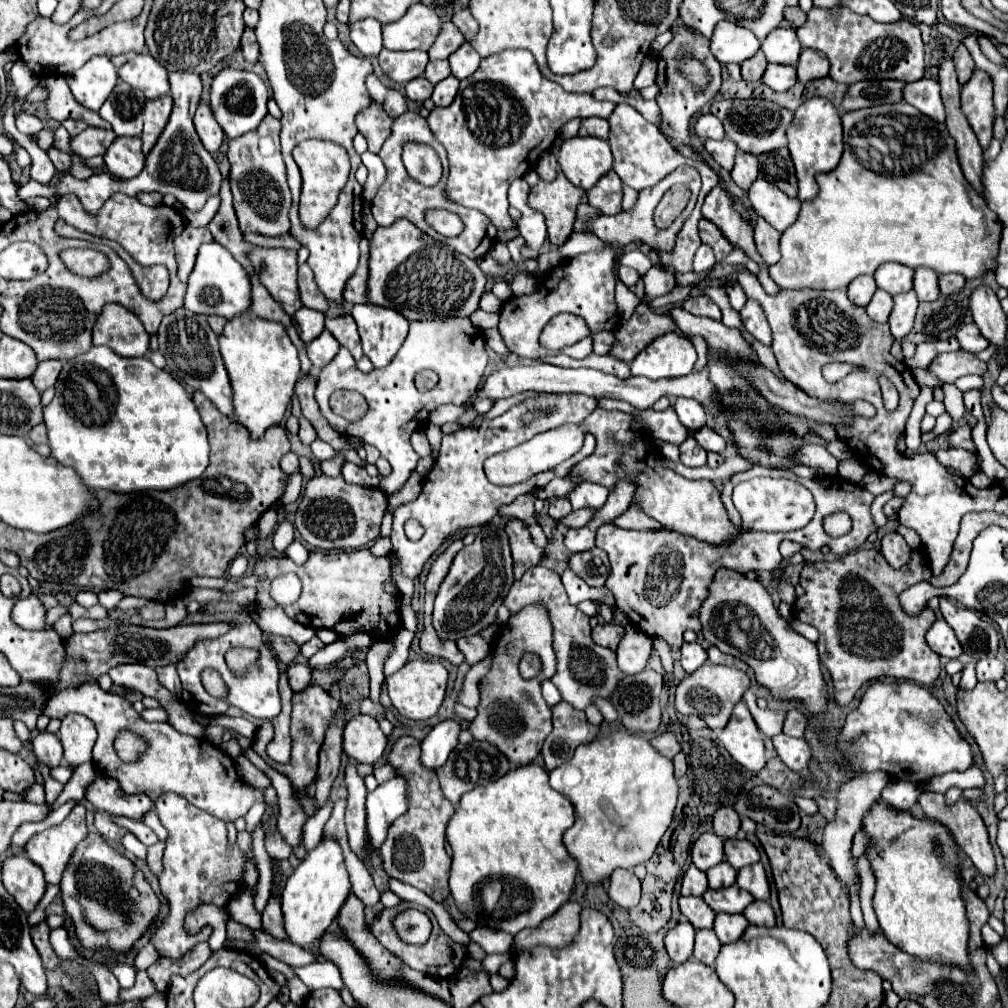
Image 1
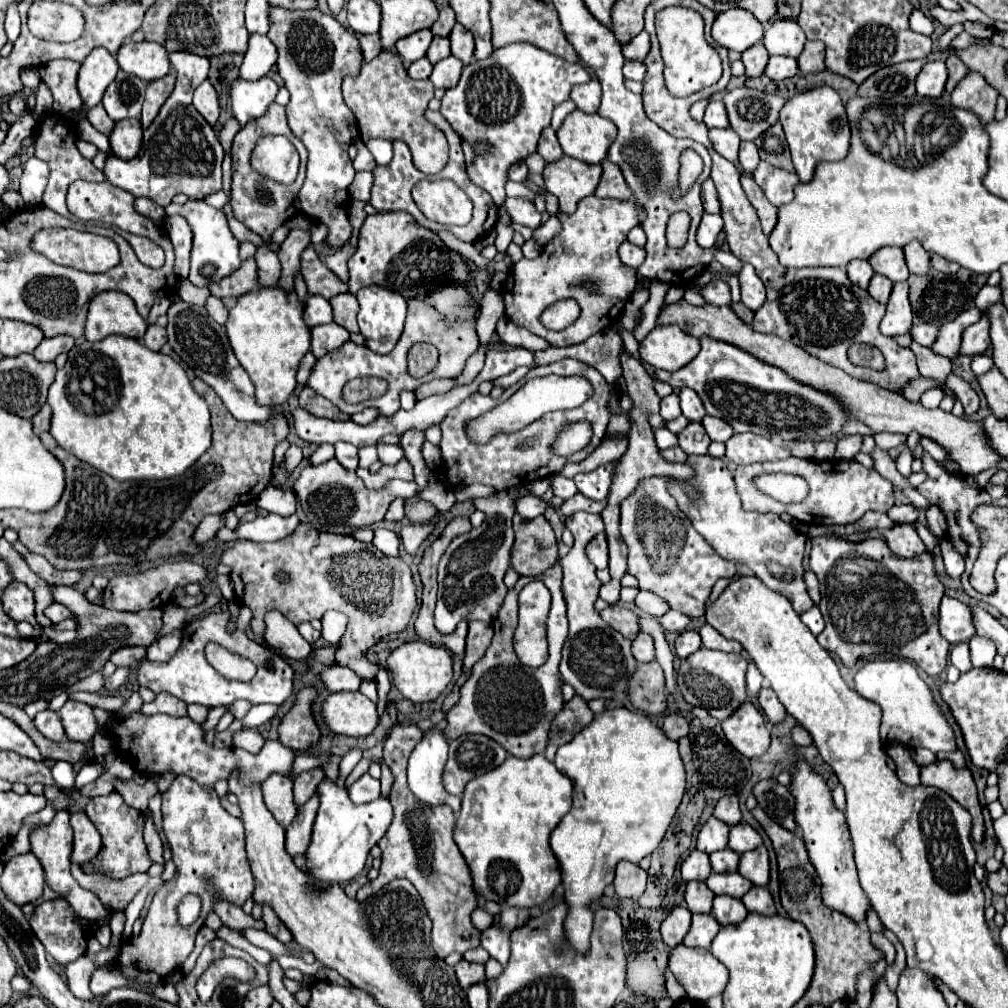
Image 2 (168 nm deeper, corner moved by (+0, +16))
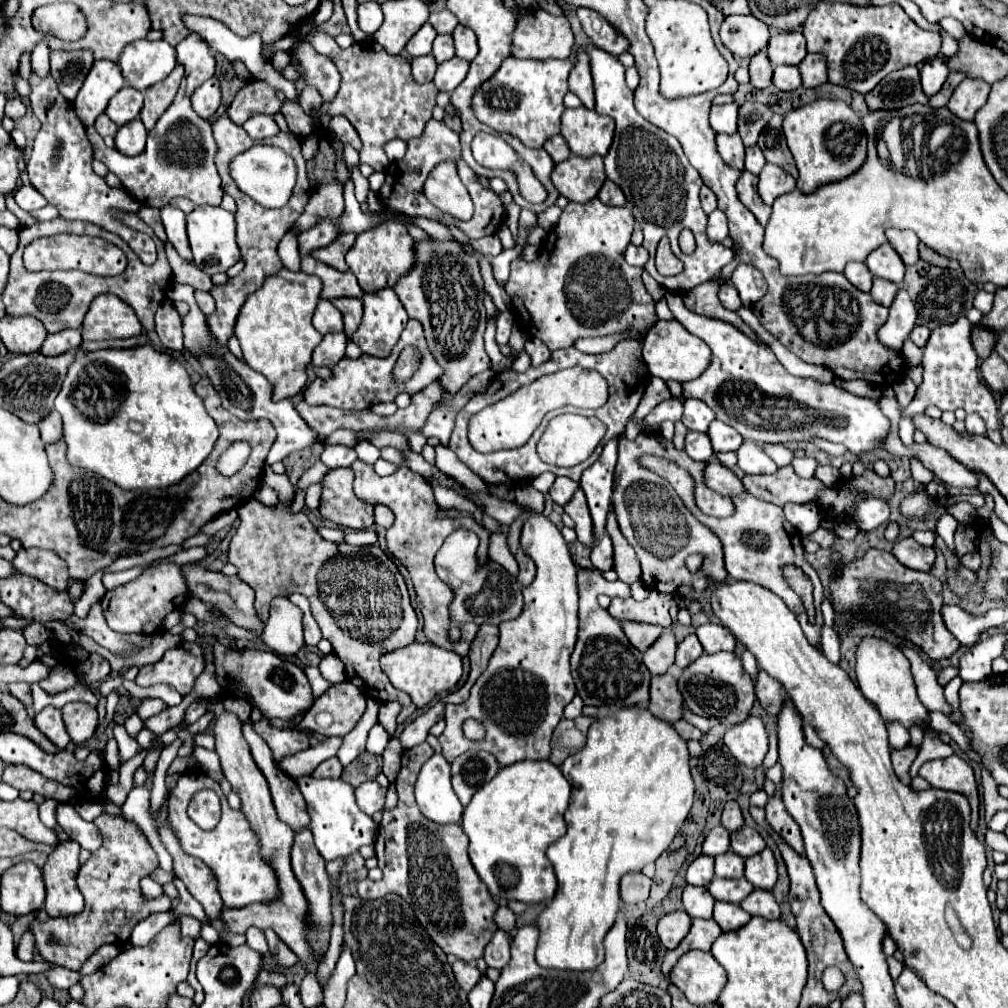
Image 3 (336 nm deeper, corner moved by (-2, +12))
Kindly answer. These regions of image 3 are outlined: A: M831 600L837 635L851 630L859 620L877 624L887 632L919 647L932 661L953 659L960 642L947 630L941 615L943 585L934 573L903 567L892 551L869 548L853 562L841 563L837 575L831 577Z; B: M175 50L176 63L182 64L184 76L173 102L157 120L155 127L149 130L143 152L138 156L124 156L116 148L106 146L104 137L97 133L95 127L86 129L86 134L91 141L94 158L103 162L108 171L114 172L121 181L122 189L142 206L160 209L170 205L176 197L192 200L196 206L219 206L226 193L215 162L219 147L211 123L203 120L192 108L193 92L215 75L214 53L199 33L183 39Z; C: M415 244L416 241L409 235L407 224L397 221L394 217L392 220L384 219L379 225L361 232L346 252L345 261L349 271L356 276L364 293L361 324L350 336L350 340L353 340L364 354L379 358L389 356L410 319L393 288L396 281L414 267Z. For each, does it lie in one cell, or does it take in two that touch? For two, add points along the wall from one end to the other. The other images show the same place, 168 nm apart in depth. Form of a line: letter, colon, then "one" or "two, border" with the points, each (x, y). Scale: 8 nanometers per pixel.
A: one
B: one
C: two, border (392, 288), (383, 287), (376, 291), (364, 293)

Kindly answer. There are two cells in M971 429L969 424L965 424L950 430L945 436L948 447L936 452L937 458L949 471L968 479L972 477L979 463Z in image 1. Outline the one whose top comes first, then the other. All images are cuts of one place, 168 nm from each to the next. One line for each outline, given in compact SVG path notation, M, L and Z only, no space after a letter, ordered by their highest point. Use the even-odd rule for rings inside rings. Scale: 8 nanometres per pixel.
M965 424L965 426L962 425L955 430L950 430L945 436L947 446L950 449L962 449L969 453L976 453L977 448L973 444L971 429L972 427L969 424Z
M950 447L939 450L936 456L953 474L968 479L972 477L979 463L976 453L969 453L962 449L950 449Z

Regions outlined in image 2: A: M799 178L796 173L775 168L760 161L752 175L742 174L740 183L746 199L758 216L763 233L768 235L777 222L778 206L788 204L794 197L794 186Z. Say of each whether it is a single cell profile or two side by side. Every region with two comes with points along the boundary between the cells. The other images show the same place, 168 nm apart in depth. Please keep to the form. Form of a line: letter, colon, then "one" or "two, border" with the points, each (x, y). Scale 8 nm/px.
A: two, border (752, 175), (751, 177), (766, 199), (777, 207)

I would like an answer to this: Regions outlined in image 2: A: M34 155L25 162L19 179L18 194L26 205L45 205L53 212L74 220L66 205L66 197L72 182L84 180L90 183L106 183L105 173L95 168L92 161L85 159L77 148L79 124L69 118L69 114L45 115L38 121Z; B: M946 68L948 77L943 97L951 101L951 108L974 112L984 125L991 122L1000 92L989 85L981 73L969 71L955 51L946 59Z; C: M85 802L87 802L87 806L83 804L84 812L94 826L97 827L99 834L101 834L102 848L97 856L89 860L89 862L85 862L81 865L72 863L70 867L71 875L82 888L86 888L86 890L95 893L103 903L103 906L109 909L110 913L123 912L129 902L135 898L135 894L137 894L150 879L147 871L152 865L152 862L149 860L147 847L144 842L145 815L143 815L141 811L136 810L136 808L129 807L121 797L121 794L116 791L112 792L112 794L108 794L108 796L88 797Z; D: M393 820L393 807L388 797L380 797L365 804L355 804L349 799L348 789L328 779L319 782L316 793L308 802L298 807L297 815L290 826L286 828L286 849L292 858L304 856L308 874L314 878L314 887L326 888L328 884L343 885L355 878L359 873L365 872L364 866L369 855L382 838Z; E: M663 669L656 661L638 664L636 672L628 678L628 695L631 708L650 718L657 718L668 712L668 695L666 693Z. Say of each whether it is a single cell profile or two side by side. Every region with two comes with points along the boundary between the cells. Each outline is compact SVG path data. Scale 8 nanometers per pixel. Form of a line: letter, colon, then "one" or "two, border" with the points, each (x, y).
A: two, border (34, 155), (48, 168), (47, 180), (41, 197), (42, 204)
B: two, border (969, 72), (954, 86), (948, 98)
C: two, border (81, 865), (80, 868), (87, 874), (103, 875), (121, 880), (132, 873), (146, 873)
D: two, border (316, 792), (317, 809), (312, 823), (310, 842), (304, 857)
E: one

